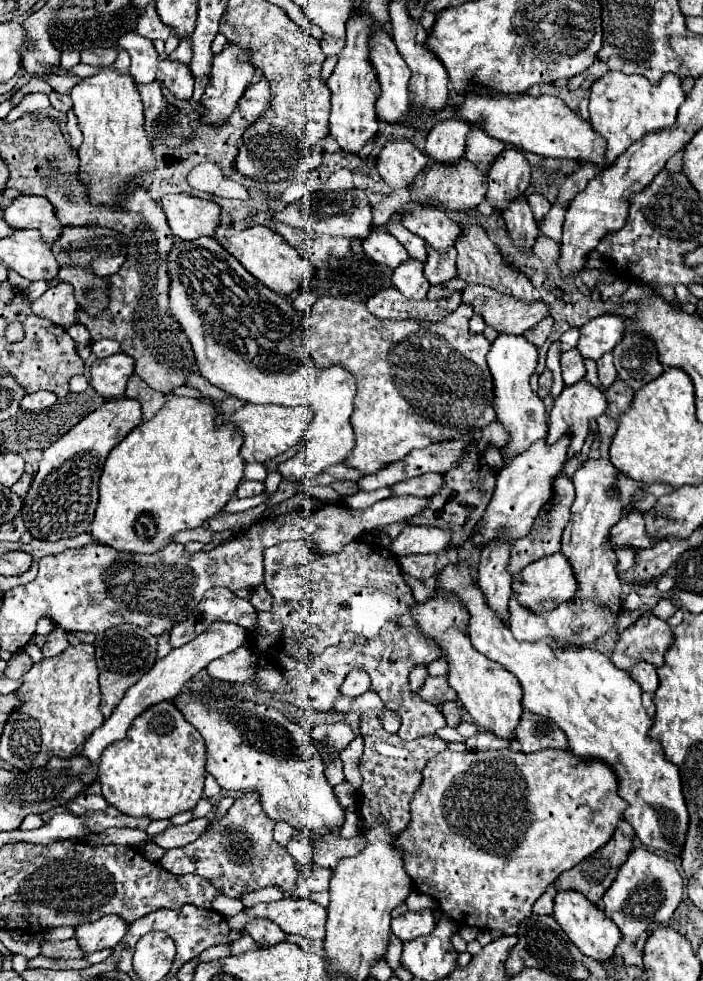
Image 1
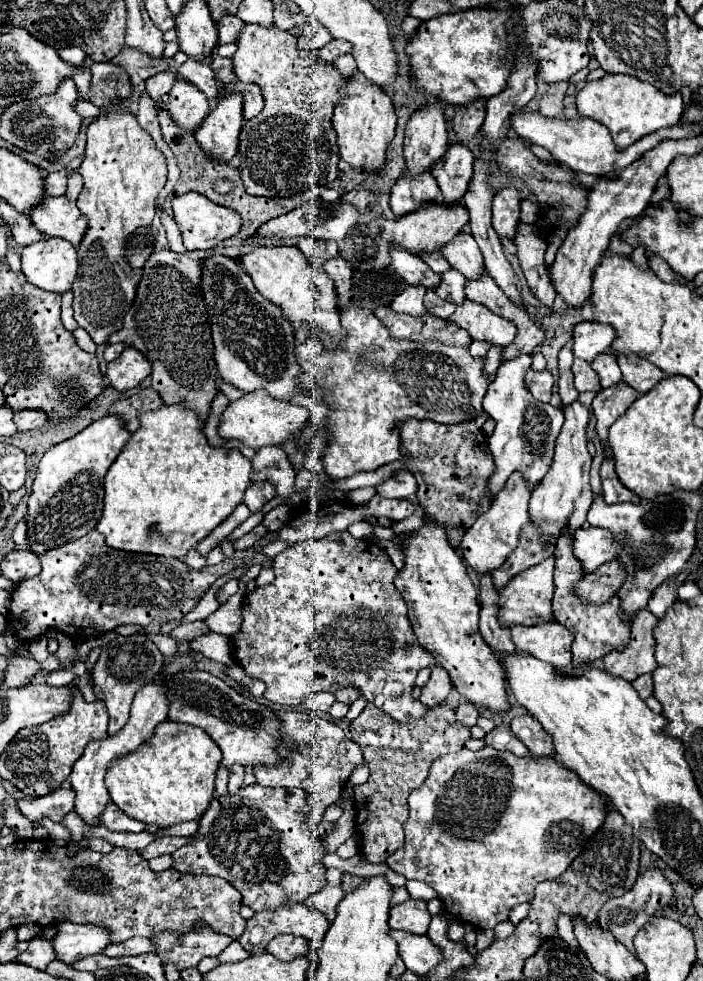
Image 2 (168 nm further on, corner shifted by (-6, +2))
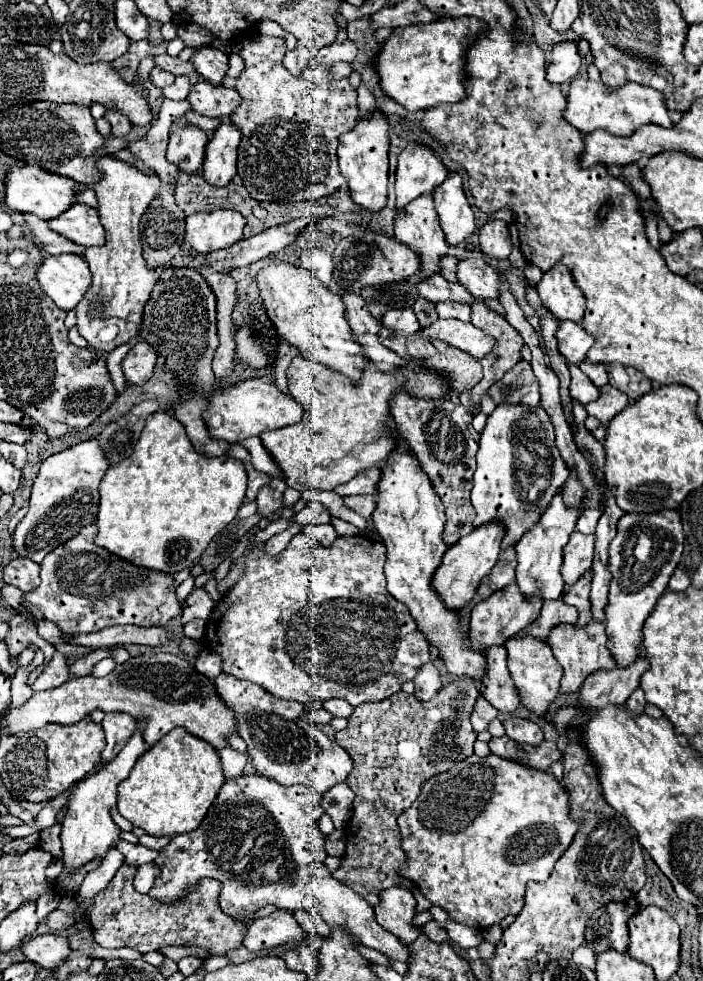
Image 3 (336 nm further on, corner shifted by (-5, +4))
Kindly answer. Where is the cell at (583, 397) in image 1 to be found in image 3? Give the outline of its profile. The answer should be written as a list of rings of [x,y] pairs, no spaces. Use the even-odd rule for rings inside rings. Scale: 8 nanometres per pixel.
[[[557,494],[547,512],[541,516],[537,526],[529,530],[515,546],[517,550],[517,586],[525,598],[543,598],[543,600],[555,600],[563,594],[563,578],[561,578],[561,560],[563,560],[563,546],[569,540],[569,534],[575,530],[579,518],[579,510],[567,508],[563,504],[561,494]]]

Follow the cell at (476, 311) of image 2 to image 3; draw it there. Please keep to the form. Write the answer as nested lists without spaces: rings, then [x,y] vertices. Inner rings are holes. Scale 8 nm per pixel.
[[[437,320],[427,328],[421,328],[417,332],[419,338],[437,338],[453,348],[459,348],[467,352],[469,356],[481,360],[493,346],[493,338],[483,334],[479,328],[475,328],[471,322],[461,322],[461,320]]]

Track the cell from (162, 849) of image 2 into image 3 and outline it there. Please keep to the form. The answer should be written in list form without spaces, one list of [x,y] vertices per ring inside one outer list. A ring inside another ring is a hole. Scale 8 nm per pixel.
[[[119,842],[119,852],[125,856],[125,864],[127,866],[141,866],[141,864],[149,864],[157,858],[157,850],[149,850],[141,844],[129,844],[129,842]]]

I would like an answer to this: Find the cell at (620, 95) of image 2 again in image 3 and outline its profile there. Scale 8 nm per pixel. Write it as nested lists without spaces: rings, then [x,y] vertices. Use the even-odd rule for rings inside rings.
[[[573,78],[569,96],[567,96],[567,108],[563,110],[563,118],[569,124],[573,124],[573,128],[577,128],[581,134],[591,134],[595,130],[607,130],[613,136],[629,136],[633,134],[633,130],[637,130],[643,124],[657,124],[665,128],[673,126],[667,112],[669,110],[665,106],[663,96],[653,88],[629,82],[613,90],[589,78]]]

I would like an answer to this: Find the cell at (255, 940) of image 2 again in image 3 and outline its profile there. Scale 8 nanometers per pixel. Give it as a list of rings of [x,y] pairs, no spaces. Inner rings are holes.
[[[277,910],[271,916],[255,918],[247,924],[247,932],[243,936],[243,944],[251,952],[275,948],[287,942],[299,942],[307,936],[307,932],[297,924],[291,912]]]

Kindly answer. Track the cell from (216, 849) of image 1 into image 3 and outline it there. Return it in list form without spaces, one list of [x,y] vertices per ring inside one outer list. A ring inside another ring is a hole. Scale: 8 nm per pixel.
[[[259,774],[229,778],[199,828],[171,838],[153,860],[159,876],[149,894],[157,902],[173,904],[185,898],[201,878],[213,878],[221,884],[219,906],[229,916],[251,914],[269,904],[289,912],[317,910],[331,928],[345,926],[359,944],[407,962],[409,948],[381,928],[373,908],[349,886],[335,880],[323,864],[325,836],[317,826],[323,814],[321,796],[309,786],[281,786]]]

